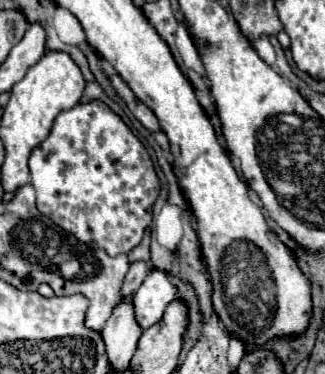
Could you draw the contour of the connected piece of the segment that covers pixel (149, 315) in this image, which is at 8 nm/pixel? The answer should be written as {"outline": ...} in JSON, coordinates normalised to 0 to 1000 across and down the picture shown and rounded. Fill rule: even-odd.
{"outline":[[[474,717],[412,786],[425,866],[437,877],[462,877],[468,866],[480,866],[498,850],[505,824],[542,797],[542,781],[548,775],[523,754],[523,733]]]}

